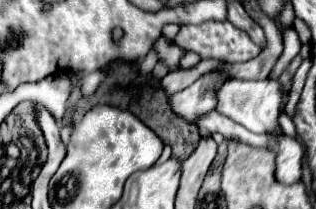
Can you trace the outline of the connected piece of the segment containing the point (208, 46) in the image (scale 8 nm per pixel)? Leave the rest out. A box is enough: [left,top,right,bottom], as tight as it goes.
[175,21,261,61]

